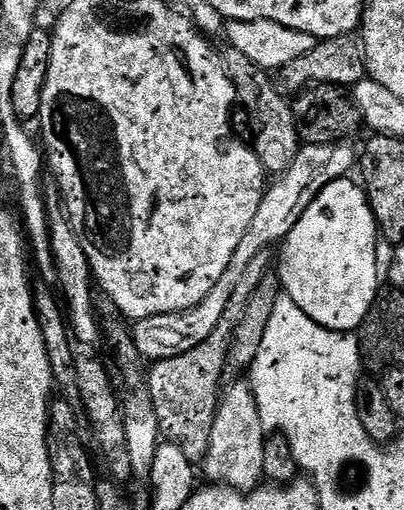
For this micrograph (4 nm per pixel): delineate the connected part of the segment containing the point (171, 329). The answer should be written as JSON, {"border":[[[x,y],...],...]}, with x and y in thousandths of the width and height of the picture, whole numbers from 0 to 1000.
{"border":[[[849,275],[822,282],[750,284],[723,314],[723,322],[700,341],[686,343],[661,363],[658,378],[644,392],[644,408],[634,408],[634,424],[624,424],[624,439],[614,439],[614,455],[604,455],[604,471],[594,471],[594,486],[574,502],[564,525],[554,525],[554,541],[535,549],[525,573],[463,608],[446,612],[406,612],[386,620],[344,624],[329,633],[327,661],[332,682],[344,696],[379,714],[396,706],[426,706],[426,698],[455,698],[455,690],[475,690],[485,675],[505,675],[525,651],[535,651],[535,635],[554,622],[554,604],[564,604],[564,588],[574,588],[574,573],[584,573],[584,557],[604,543],[614,518],[644,500],[666,492],[666,482],[686,484],[733,447],[733,431],[762,416],[762,400],[782,392],[782,384],[812,361],[837,349],[854,349],[881,325],[881,294],[866,288],[864,276]]]}

